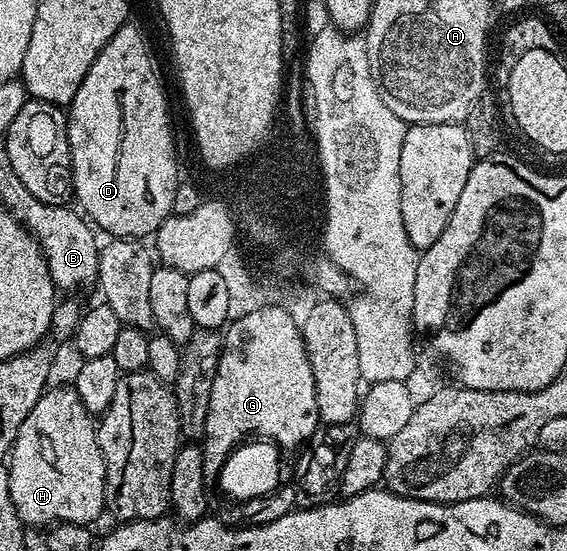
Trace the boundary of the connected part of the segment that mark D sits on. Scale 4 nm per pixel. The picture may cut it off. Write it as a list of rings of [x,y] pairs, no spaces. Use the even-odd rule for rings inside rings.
[[[134,22],[122,24],[117,30],[117,34],[113,34],[113,38],[109,38],[109,42],[101,50],[101,54],[97,54],[93,66],[89,66],[89,74],[85,74],[85,82],[81,82],[77,94],[71,99],[69,105],[67,133],[69,134],[71,169],[75,183],[73,196],[76,201],[79,199],[80,205],[78,204],[78,207],[82,209],[86,219],[96,229],[102,230],[104,228],[108,232],[107,236],[111,238],[147,238],[167,221],[168,216],[172,215],[173,198],[177,186],[181,183],[181,176],[179,176],[179,164],[175,161],[175,136],[171,133],[171,112],[167,109],[167,92],[163,89],[162,78],[159,77],[159,60],[155,57],[155,52],[151,49],[146,34]]]

